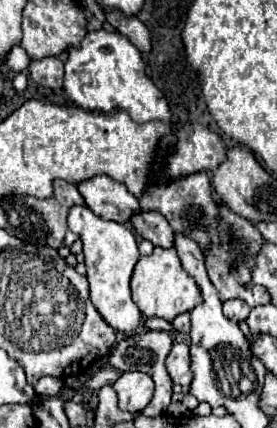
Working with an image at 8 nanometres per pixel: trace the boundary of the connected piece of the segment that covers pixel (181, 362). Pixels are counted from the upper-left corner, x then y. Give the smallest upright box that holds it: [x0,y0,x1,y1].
[166,342,192,386]

